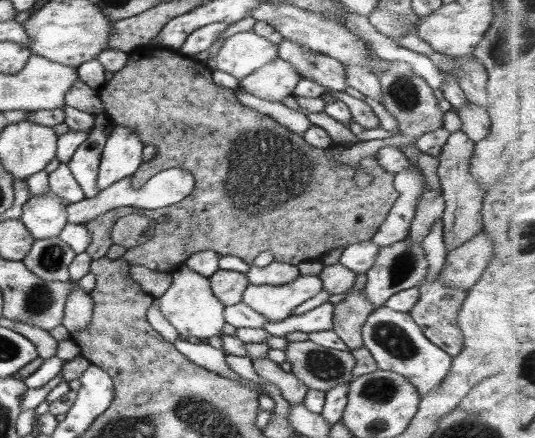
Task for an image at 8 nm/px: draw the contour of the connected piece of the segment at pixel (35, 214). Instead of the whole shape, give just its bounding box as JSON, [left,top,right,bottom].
[19,191,68,239]

